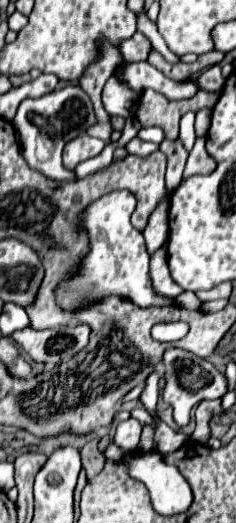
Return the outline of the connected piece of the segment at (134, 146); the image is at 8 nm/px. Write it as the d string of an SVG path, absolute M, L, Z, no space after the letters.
M133 138L133 140L127 144L127 148L129 148L131 154L135 154L135 156L139 156L139 158L147 158L147 156L151 156L153 152L159 152L159 144L143 142L143 140L139 140L139 138Z

